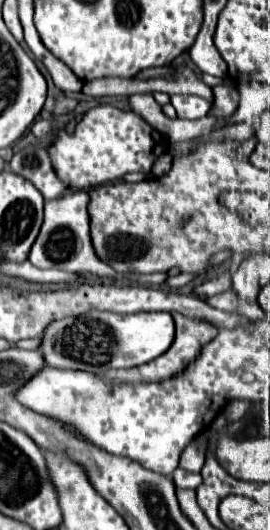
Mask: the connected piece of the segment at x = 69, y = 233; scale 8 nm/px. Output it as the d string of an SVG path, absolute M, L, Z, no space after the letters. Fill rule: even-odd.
M67 190L67 194L63 194L61 198L45 202L45 222L39 232L39 238L35 240L35 244L29 252L29 260L33 266L57 268L57 270L75 272L75 274L93 272L93 274L105 276L105 278L113 278L117 274L111 266L103 264L93 252L91 238L89 238L87 206L89 206L87 190Z

